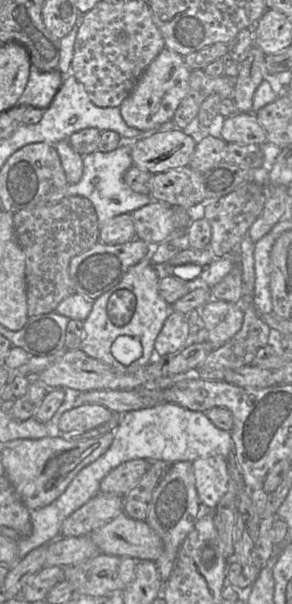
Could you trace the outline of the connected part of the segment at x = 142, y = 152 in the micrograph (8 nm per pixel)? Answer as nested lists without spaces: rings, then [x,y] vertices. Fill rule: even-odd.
[[[183,130],[158,132],[131,143],[133,165],[150,174],[189,165],[197,142]]]

